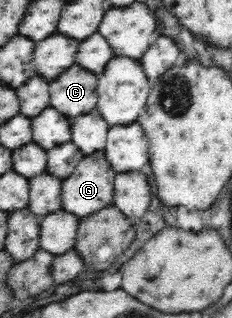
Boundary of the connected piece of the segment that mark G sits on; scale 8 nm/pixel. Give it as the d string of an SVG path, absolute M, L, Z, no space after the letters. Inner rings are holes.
M104 150L84 155L75 171L62 180L62 209L77 218L87 218L112 205L116 174Z

